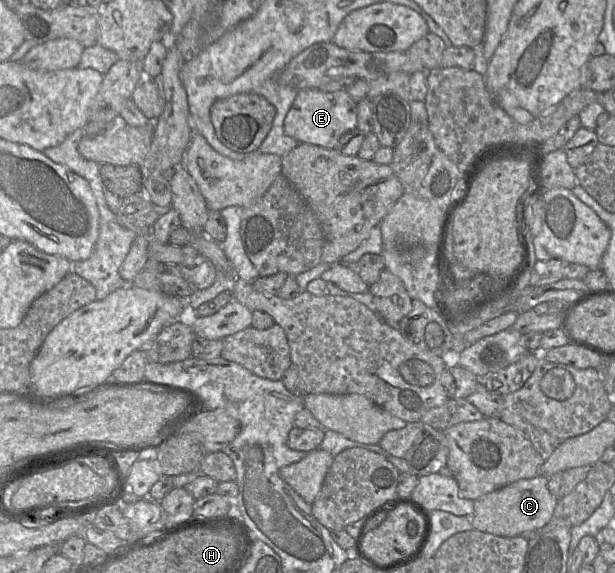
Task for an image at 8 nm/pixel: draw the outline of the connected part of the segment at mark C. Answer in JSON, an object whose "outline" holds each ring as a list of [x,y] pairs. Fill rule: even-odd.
{"outline":[[[538,475],[519,479],[503,488],[474,500],[474,512],[470,518],[474,529],[501,537],[527,535],[543,528],[551,520],[558,499],[549,491],[548,477]]]}

